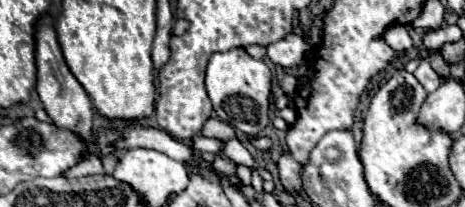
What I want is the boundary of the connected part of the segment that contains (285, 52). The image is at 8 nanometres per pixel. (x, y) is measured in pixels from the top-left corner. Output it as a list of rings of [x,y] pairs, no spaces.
[[[287,34],[285,38],[267,46],[267,56],[273,64],[283,68],[301,66],[305,62],[305,52],[309,50],[307,42],[297,34]]]

